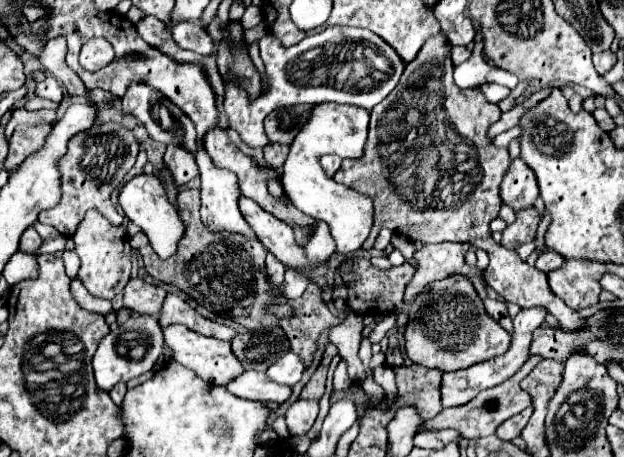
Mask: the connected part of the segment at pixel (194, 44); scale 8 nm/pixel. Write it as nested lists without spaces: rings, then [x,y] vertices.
[[[179,22],[177,28],[173,28],[171,32],[173,32],[171,34],[173,40],[185,50],[193,50],[199,54],[209,54],[213,50],[213,40],[201,26],[195,26],[189,22]]]

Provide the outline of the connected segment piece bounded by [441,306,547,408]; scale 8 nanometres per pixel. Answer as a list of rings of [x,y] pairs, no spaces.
[[[543,306],[537,308],[529,308],[529,310],[521,310],[515,318],[513,318],[513,340],[509,350],[495,358],[495,360],[487,360],[487,362],[479,362],[471,368],[459,370],[459,372],[447,372],[443,374],[443,382],[441,382],[441,400],[443,400],[443,408],[455,408],[455,406],[463,406],[467,402],[471,402],[481,390],[493,388],[501,382],[505,382],[511,374],[515,374],[529,358],[529,346],[531,346],[531,334],[545,322],[547,310]]]

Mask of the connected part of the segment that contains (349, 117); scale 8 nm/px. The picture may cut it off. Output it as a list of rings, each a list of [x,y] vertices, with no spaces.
[[[331,102],[319,104],[313,108],[311,120],[295,136],[289,156],[283,164],[285,194],[303,214],[329,224],[337,254],[349,254],[363,246],[373,226],[373,202],[367,194],[355,192],[353,188],[331,180],[323,172],[319,156],[337,154],[341,158],[361,158],[367,140],[367,128],[369,128],[367,110],[347,104],[331,104]]]

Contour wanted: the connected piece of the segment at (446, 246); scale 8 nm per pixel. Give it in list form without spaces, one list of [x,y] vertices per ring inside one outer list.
[[[441,242],[441,244],[427,244],[421,250],[417,250],[415,260],[419,262],[419,270],[415,272],[413,280],[407,284],[405,290],[405,304],[413,304],[415,298],[427,290],[427,286],[435,280],[441,280],[449,276],[451,272],[459,270],[465,262],[465,252],[471,250],[471,244],[453,244],[453,242]]]

